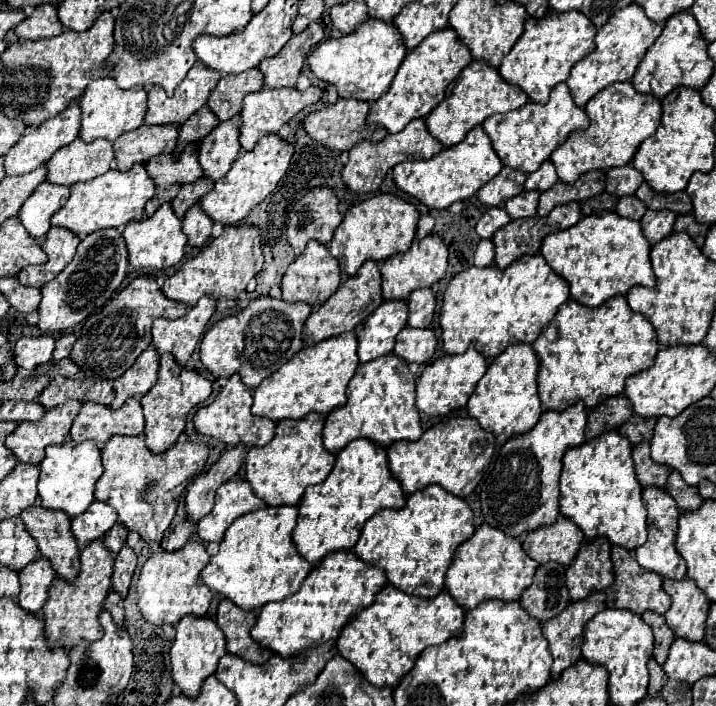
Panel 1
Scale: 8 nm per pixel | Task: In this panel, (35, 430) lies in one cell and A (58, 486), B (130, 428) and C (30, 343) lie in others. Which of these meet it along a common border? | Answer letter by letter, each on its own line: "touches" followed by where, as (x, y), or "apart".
A: touches (48, 446)
B: touches (73, 420)
C: apart

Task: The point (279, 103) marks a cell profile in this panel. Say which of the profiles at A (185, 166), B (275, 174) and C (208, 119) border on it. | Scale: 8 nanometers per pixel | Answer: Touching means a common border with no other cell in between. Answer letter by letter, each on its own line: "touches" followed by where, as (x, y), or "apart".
A: apart
B: touches (257, 141)
C: apart

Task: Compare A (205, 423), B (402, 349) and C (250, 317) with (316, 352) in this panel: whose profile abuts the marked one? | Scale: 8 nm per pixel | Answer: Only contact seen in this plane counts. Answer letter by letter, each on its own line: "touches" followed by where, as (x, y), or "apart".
A: touches (259, 415)
B: apart
C: touches (278, 367)

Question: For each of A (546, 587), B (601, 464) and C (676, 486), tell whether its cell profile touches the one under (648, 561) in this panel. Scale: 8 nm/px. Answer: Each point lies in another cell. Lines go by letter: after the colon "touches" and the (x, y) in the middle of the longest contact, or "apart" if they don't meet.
A: apart
B: touches (646, 518)
C: touches (673, 499)

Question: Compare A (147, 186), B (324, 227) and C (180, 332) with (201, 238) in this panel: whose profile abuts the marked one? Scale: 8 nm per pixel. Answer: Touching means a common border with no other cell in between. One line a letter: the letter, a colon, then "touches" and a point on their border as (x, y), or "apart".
A: apart
B: apart
C: apart

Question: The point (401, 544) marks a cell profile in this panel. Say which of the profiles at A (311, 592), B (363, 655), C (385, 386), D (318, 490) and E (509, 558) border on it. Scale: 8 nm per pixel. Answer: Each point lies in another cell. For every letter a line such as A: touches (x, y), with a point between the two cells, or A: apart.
A: touches (371, 563)
B: touches (413, 593)
C: apart
D: touches (376, 513)
E: touches (453, 557)

